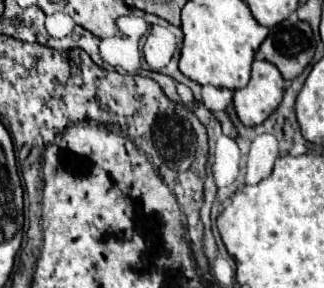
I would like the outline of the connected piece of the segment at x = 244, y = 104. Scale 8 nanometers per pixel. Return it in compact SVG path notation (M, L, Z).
M254 60L250 82L234 92L234 108L246 126L262 124L282 102L284 78L266 60Z

